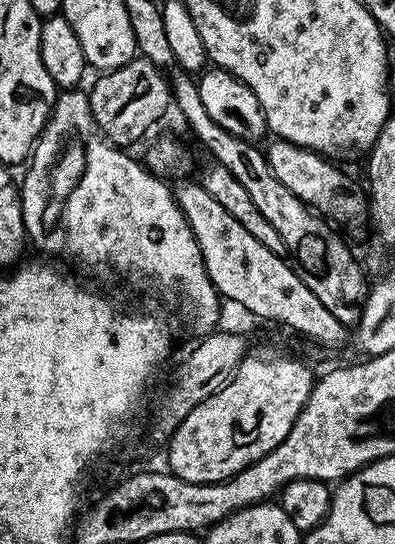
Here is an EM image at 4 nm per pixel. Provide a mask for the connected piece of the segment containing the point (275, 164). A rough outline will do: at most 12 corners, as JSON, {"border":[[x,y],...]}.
{"border":[[273,138],[270,169],[325,220],[365,222],[365,192],[319,151]]}

